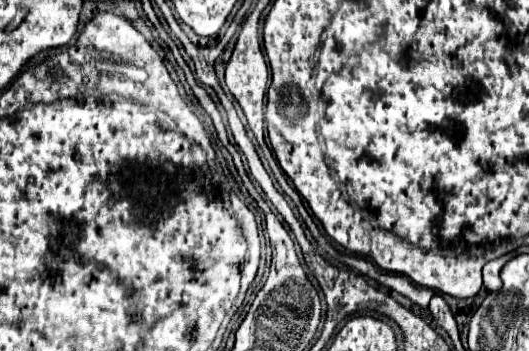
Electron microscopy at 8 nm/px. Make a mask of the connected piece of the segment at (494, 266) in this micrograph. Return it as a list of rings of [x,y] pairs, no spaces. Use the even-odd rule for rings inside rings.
[[[507,254],[485,264],[485,268],[483,268],[483,284],[485,284],[487,290],[493,292],[493,290],[499,290],[499,288],[501,288],[499,272],[501,272],[501,268],[505,266],[505,262],[507,262]]]

